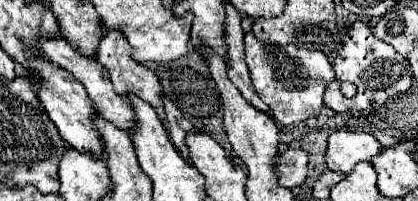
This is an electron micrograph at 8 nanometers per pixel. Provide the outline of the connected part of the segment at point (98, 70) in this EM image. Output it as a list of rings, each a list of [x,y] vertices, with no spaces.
[[[55,36],[55,38],[39,38],[39,50],[45,58],[49,58],[49,62],[53,62],[55,66],[61,66],[63,70],[71,72],[87,90],[95,110],[107,118],[109,122],[113,122],[117,128],[121,130],[129,130],[133,120],[135,120],[135,112],[131,110],[131,104],[123,98],[123,96],[117,96],[113,86],[111,86],[111,80],[109,80],[109,74],[107,74],[107,68],[105,66],[99,66],[99,62],[95,58],[89,58],[89,56],[83,56],[77,48],[73,48],[63,36]]]

